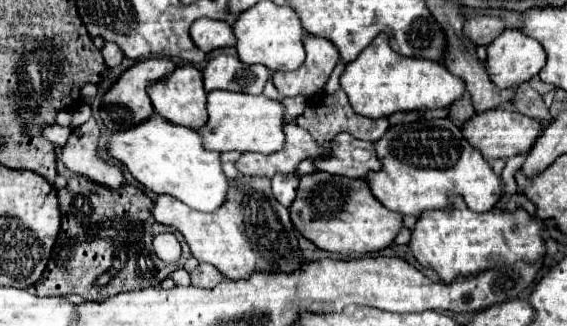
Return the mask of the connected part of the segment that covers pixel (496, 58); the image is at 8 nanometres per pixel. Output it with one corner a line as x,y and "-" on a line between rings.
507,28
487,46
487,72
489,72
489,78
495,82
495,86
515,88
521,82
529,80
531,76
539,74
541,68
545,66
545,58
547,54
539,40
527,36
521,28

